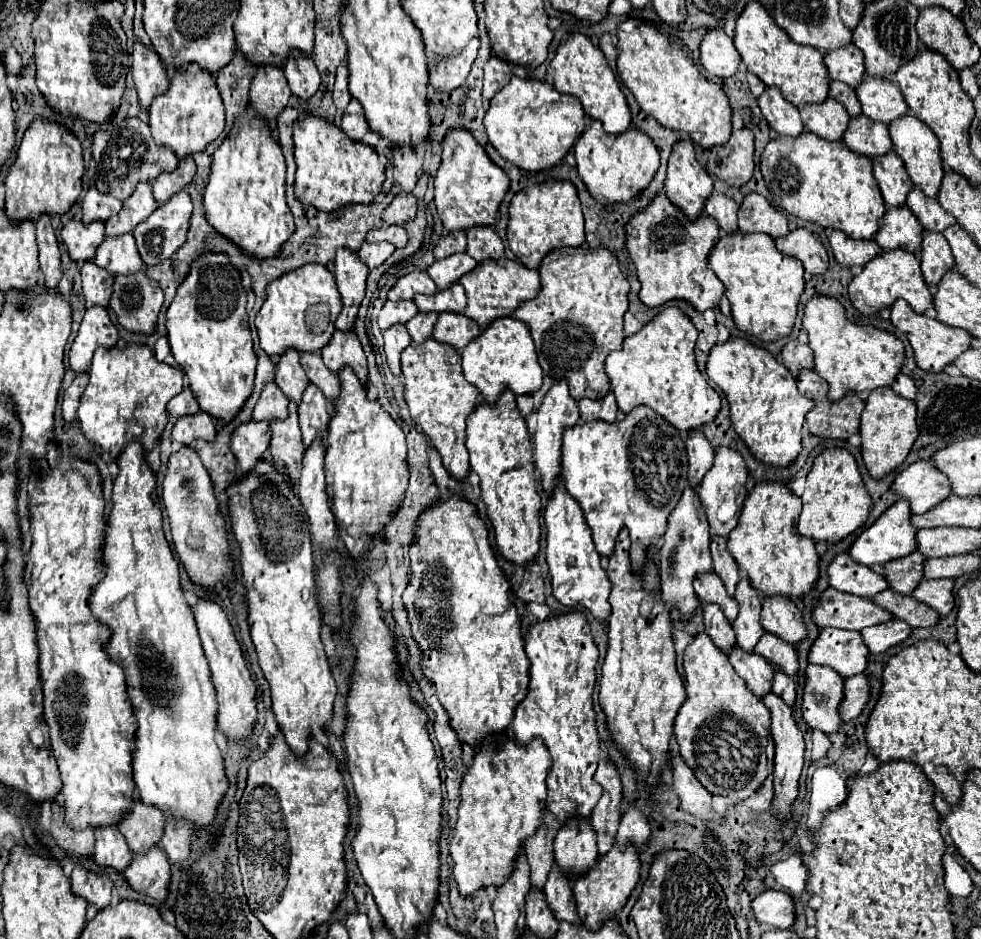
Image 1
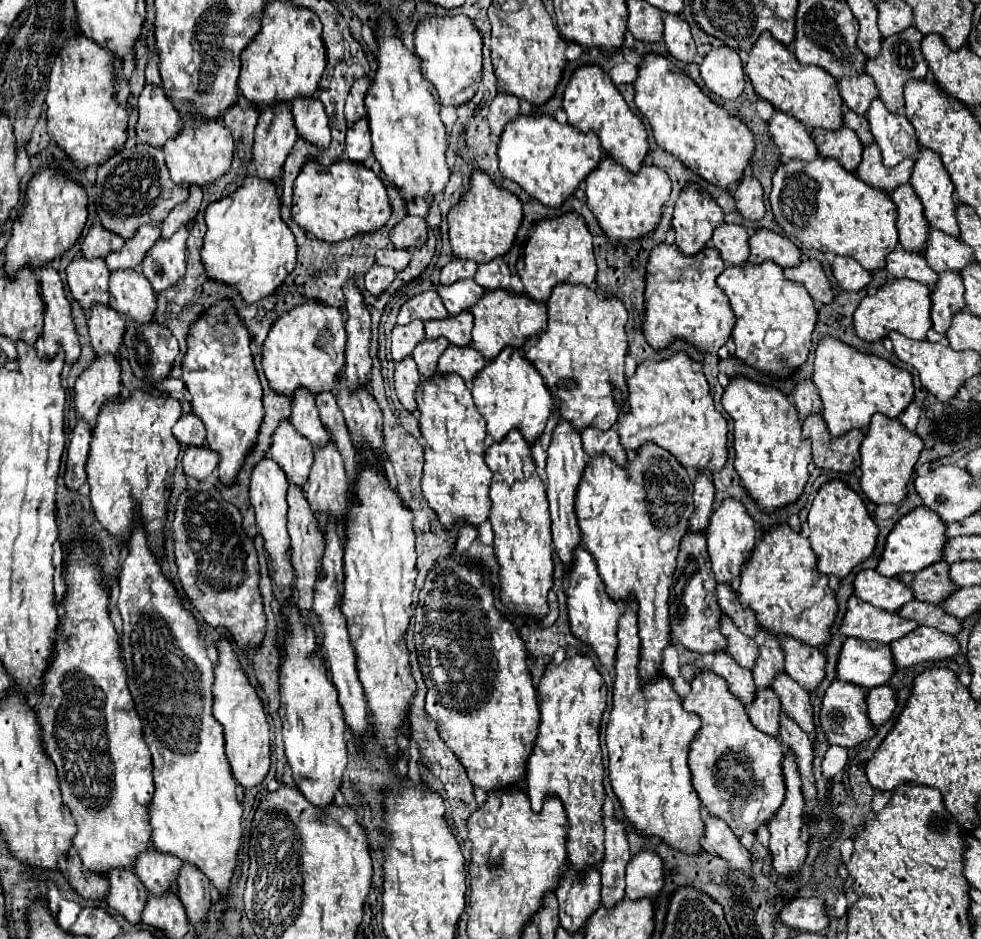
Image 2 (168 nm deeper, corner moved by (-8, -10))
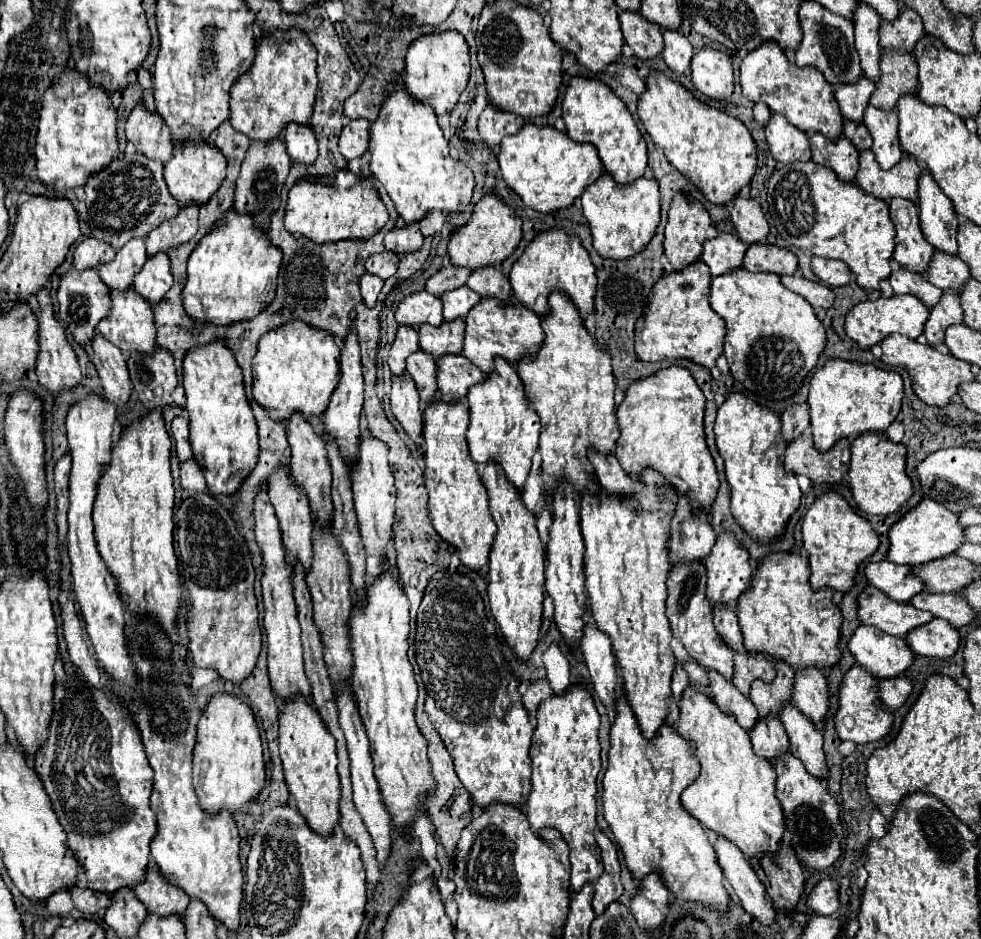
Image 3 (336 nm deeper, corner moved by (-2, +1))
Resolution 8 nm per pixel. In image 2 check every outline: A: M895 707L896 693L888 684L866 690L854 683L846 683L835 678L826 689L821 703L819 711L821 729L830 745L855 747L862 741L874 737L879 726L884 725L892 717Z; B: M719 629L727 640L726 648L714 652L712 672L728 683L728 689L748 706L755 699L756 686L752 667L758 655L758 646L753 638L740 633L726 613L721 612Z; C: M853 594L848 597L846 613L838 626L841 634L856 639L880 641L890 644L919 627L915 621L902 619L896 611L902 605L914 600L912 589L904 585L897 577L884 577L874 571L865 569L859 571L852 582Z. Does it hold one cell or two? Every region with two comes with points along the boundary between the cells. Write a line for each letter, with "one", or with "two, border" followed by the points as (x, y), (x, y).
A: two, border (868, 690), (865, 697), (866, 717), (868, 722), (876, 729)
B: two, border (726, 648), (744, 667), (751, 670)
C: two, border (853, 594), (874, 606), (895, 612)

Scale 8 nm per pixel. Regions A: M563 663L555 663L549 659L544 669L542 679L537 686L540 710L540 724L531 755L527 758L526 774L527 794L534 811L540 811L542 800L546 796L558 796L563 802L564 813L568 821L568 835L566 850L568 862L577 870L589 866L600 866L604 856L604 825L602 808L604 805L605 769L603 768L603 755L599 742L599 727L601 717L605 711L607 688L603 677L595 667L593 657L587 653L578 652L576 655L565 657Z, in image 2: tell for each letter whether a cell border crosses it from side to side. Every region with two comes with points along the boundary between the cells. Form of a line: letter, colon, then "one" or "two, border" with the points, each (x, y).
A: one

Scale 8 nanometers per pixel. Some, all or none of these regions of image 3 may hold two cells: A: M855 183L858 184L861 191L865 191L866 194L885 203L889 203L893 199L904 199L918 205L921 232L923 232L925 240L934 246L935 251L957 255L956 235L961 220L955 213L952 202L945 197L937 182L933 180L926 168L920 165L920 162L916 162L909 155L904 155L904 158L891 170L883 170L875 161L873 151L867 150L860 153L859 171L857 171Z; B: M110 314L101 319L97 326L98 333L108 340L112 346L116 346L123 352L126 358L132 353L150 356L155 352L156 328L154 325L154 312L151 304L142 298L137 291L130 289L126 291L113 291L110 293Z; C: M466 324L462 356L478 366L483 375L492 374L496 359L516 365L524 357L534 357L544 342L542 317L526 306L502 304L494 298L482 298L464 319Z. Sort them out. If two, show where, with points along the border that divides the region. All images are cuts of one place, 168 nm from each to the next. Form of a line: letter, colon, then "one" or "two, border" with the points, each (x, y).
A: two, border (925, 168), (918, 177), (918, 204)
B: one
C: one

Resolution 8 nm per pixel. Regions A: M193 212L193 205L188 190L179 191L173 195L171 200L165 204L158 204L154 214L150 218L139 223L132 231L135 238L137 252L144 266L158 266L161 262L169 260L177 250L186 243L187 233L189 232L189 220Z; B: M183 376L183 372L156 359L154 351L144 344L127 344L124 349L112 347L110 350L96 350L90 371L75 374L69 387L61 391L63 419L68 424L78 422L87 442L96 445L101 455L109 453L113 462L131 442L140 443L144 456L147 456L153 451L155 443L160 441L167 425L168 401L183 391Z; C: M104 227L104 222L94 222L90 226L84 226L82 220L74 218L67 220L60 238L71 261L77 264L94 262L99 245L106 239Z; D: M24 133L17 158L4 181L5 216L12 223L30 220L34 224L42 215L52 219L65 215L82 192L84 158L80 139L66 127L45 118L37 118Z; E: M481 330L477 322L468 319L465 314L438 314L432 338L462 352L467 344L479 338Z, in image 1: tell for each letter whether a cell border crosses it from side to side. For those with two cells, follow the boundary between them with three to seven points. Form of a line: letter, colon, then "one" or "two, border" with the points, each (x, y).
A: one
B: two, border (88, 372), (88, 382), (77, 407), (78, 421)
C: one
D: one
E: one

